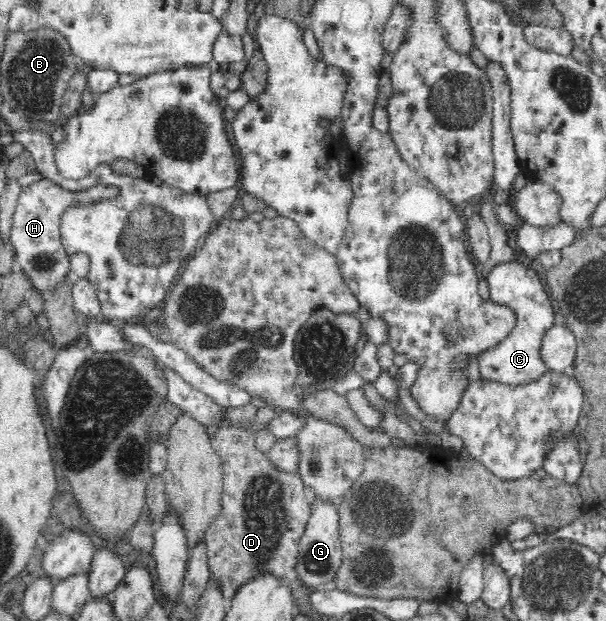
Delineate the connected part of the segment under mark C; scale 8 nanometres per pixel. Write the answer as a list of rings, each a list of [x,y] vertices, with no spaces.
[[[517,261],[495,265],[486,281],[489,287],[489,301],[505,306],[515,313],[515,326],[505,340],[479,356],[481,378],[511,387],[527,386],[531,382],[537,382],[541,376],[551,372],[547,369],[545,360],[541,359],[543,336],[554,325],[555,316],[549,296],[545,292],[545,285],[533,268],[527,264],[517,263]]]

